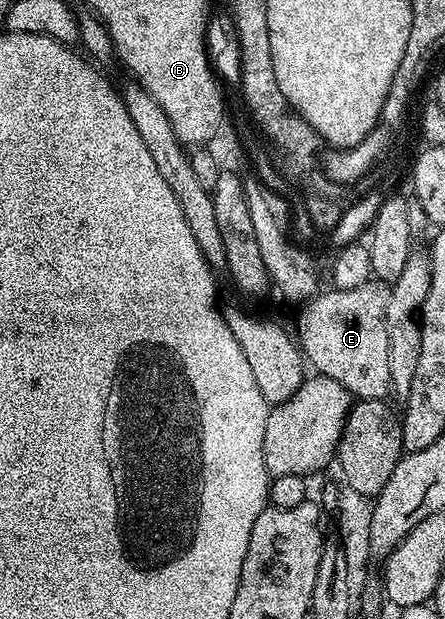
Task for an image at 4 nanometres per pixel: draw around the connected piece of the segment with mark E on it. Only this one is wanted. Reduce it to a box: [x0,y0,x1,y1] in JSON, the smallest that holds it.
[296,279,390,401]

